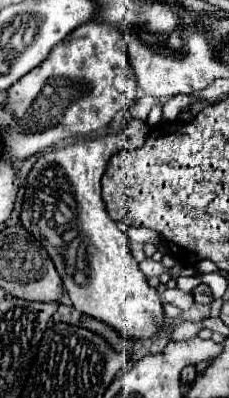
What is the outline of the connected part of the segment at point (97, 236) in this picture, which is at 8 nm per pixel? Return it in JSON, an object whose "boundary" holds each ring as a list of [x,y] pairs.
{"boundary":[[[132,118],[128,128],[122,134],[106,134],[94,140],[76,140],[70,146],[52,148],[48,154],[42,154],[28,174],[28,186],[22,206],[22,224],[30,230],[34,238],[42,242],[48,250],[64,288],[72,300],[74,310],[92,316],[110,328],[114,328],[124,340],[146,340],[156,336],[164,324],[164,302],[160,300],[156,288],[150,288],[146,276],[138,270],[138,262],[130,256],[129,240],[120,230],[118,222],[112,220],[106,212],[106,206],[100,196],[100,178],[116,152],[140,148],[146,142],[148,126],[142,120]]]}

